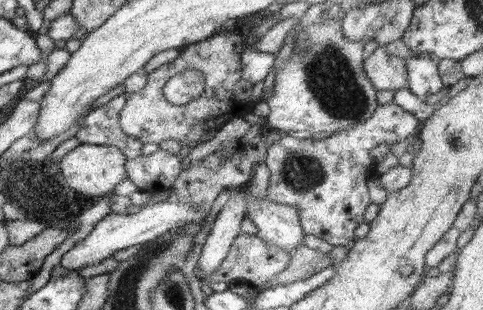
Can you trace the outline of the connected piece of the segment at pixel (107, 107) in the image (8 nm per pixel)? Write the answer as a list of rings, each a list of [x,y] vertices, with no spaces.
[[[127,93],[115,96],[106,104],[90,111],[82,119],[81,127],[75,132],[75,137],[82,144],[96,146],[116,146],[127,160],[142,156],[143,142],[128,136],[119,123],[120,113],[125,107]]]

